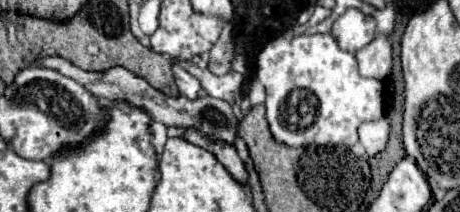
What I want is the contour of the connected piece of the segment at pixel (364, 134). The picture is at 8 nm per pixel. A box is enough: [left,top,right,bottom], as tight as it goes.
[359,120,389,156]

